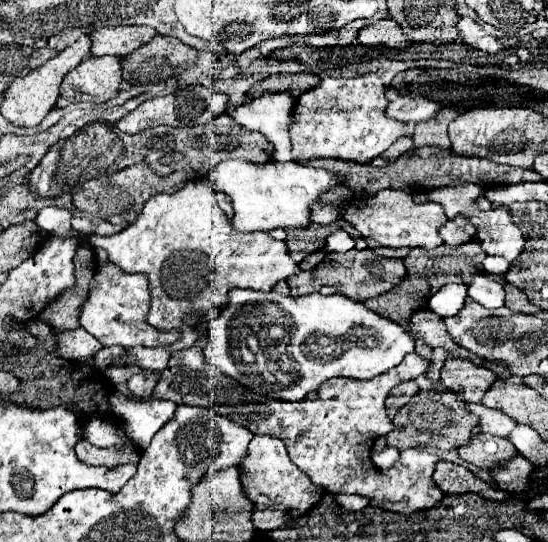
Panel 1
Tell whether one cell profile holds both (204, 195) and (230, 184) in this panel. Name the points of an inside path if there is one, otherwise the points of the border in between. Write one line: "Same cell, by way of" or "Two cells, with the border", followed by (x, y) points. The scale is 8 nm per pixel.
Two cells, with the border (208, 180), (213, 184), (213, 187), (218, 192)

